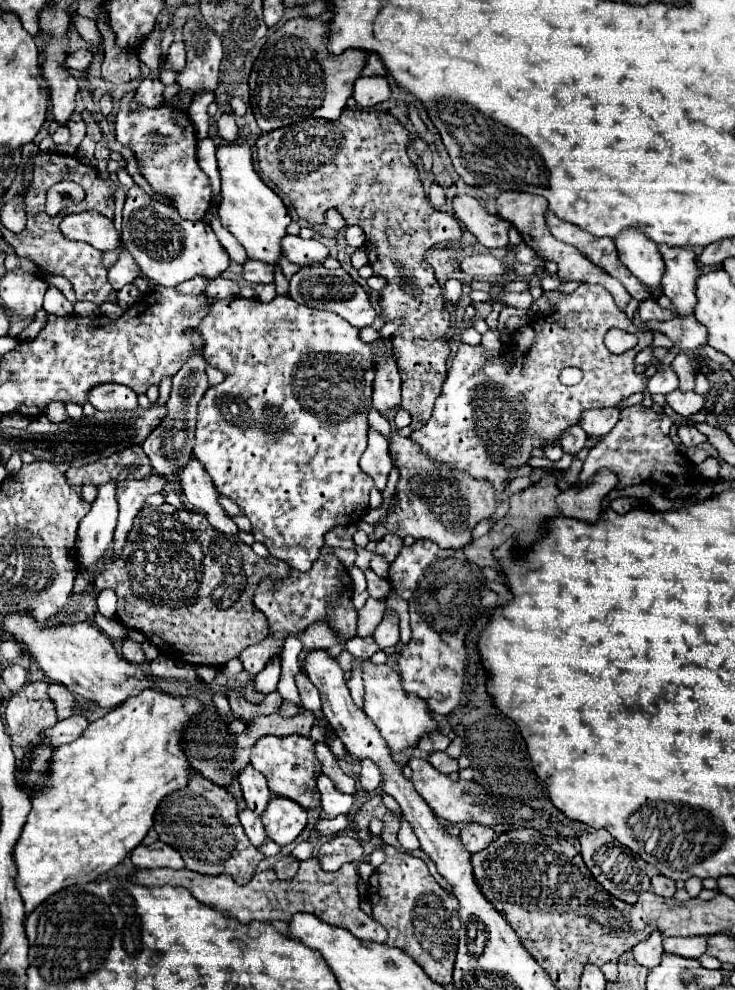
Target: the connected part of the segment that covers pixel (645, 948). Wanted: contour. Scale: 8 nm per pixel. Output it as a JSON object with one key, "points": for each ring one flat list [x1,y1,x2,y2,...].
{"points":[[653,931,647,939,643,939,641,943,637,943,633,947,633,955,635,961,647,969,653,969,661,963,661,955,663,955,663,935,659,931]]}

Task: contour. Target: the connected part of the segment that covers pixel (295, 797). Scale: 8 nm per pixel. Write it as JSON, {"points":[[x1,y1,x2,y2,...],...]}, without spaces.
{"points":[[315,719,309,735,293,733,289,737,265,735,251,749,251,765,267,779,269,789,279,795,299,803,303,809,319,807,319,791,317,791,317,775,321,773,321,763,315,757,315,745,327,743,327,733,333,729,325,719]]}

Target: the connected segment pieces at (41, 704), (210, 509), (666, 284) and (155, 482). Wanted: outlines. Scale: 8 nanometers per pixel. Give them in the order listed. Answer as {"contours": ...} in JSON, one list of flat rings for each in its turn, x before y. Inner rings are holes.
{"contours":[[[43,681,29,683,17,691,5,707,7,731,11,737,13,753,17,757,17,767,23,765,27,745,37,739,39,731,45,731,57,723,55,705,47,697,47,689,49,685]],[[191,455,189,463,177,473,181,489,187,497,187,503,199,511,205,513,205,517,209,519,209,523,221,531,221,533,237,533,237,525,231,521,231,517,223,511,223,507,219,505,219,497,217,491,209,479,209,473,205,471,205,467,201,467,201,463,197,461,195,455]],[[659,245,659,251,665,263,661,289,673,301,679,315,691,315,697,303,695,283,701,275,697,255,689,249,669,245]],[[151,473,145,479,125,479,117,485,117,501,119,501,119,523,113,539,113,553,121,555,121,547,125,545,129,527,133,525,135,515,145,505,145,497,153,493,161,493,167,479,163,475]]]}

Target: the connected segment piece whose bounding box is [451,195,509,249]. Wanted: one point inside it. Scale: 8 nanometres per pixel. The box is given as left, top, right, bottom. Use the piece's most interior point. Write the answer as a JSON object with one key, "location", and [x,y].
{"location":[491,231]}

